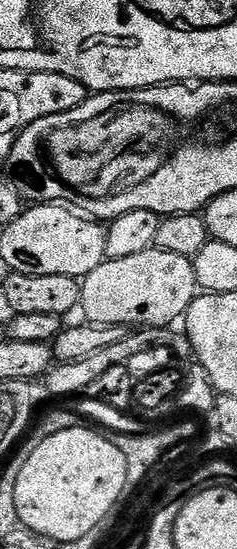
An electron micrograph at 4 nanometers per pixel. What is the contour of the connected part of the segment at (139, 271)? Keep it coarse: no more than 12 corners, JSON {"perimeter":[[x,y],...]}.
{"perimeter":[[150,247],[105,259],[80,286],[83,319],[175,325],[198,295],[192,260]]}

